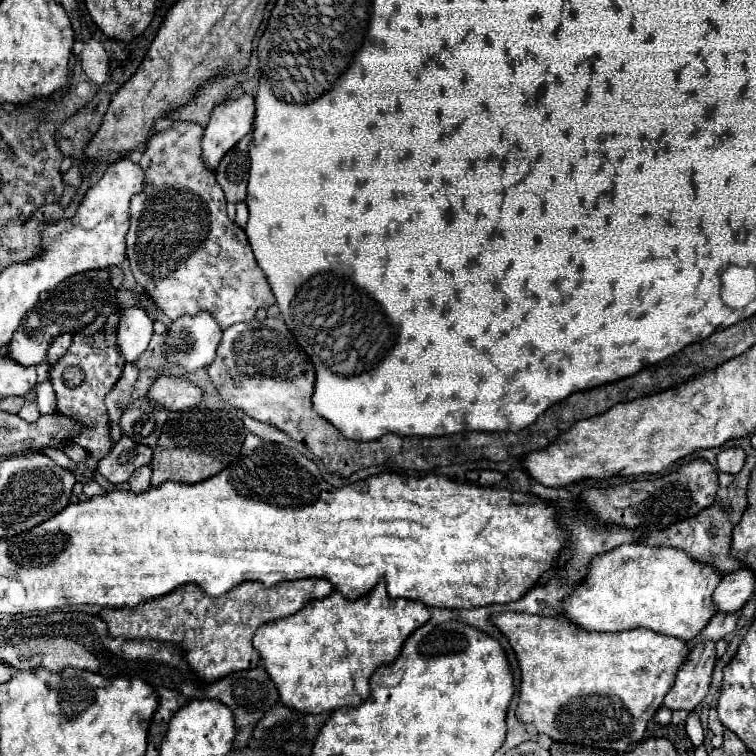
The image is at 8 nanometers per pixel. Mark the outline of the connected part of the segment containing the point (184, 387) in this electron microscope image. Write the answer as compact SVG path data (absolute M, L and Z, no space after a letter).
M163 374L147 390L145 400L157 402L159 406L165 406L169 412L189 410L201 402L201 390L187 378L173 378Z

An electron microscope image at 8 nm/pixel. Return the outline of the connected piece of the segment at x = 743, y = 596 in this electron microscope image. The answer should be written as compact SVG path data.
M741 568L733 574L721 578L719 586L713 592L713 602L717 614L735 614L743 608L755 588L755 576L749 568Z

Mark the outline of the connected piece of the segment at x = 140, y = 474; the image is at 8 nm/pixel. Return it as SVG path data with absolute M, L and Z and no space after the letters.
M143 466L139 470L133 472L133 478L129 478L129 488L139 494L139 492L145 492L151 484L149 484L149 478L151 478L151 466Z

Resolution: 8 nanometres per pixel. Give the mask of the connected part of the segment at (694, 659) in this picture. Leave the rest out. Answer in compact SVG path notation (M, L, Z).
M705 640L689 652L685 664L677 670L675 684L667 692L663 706L669 710L693 710L705 698L715 666L715 642Z

